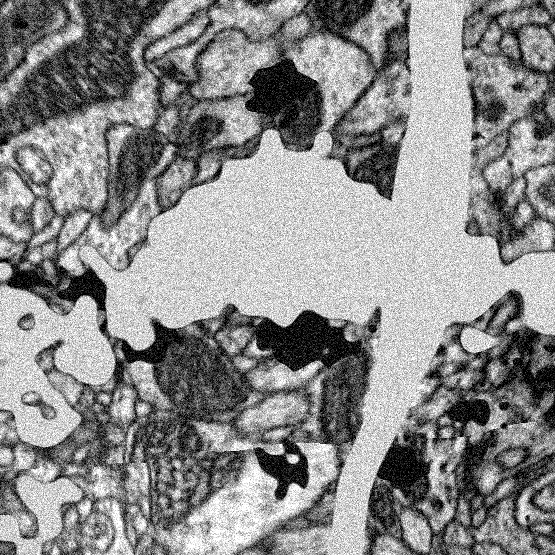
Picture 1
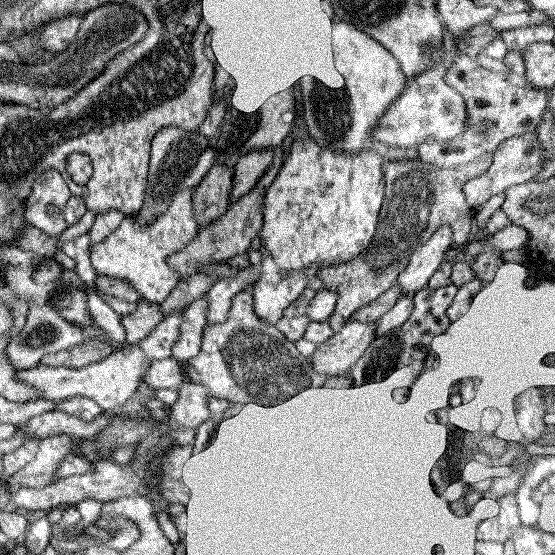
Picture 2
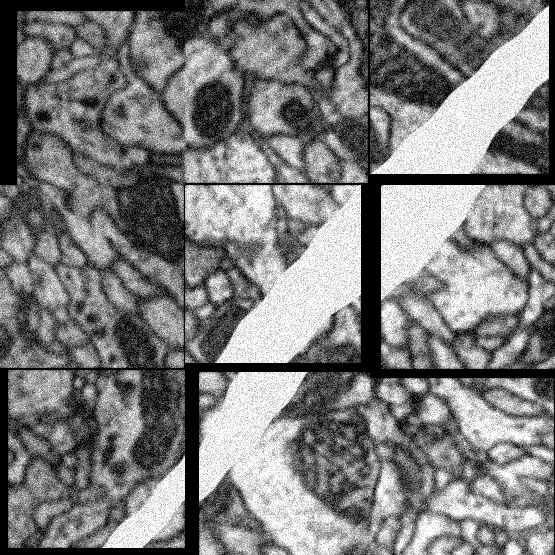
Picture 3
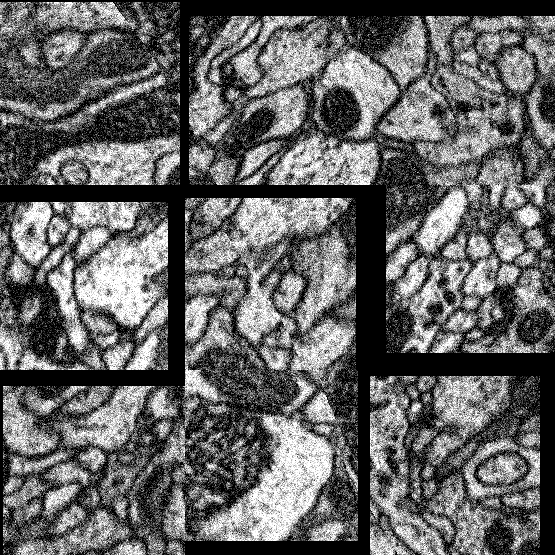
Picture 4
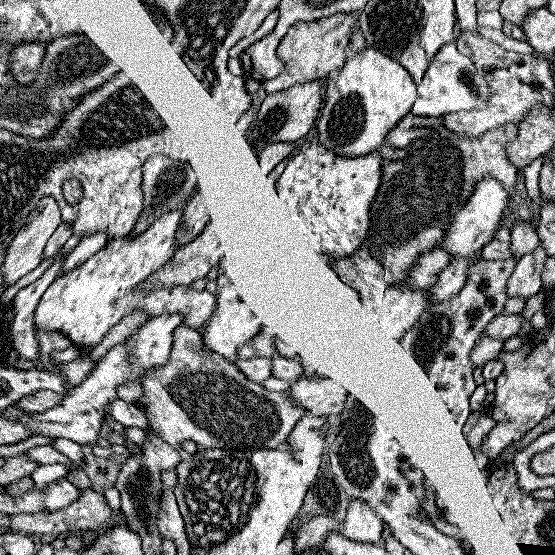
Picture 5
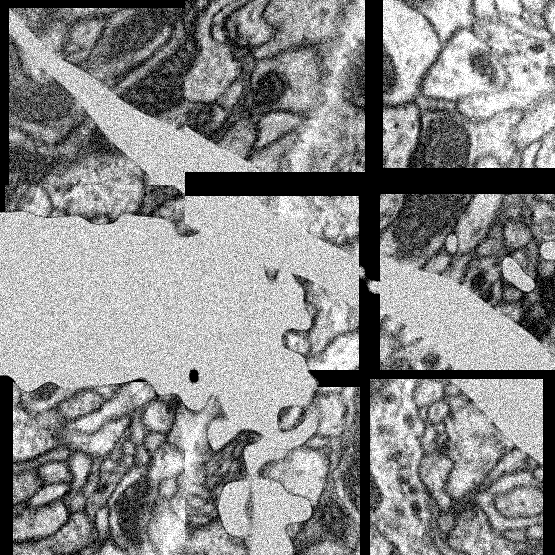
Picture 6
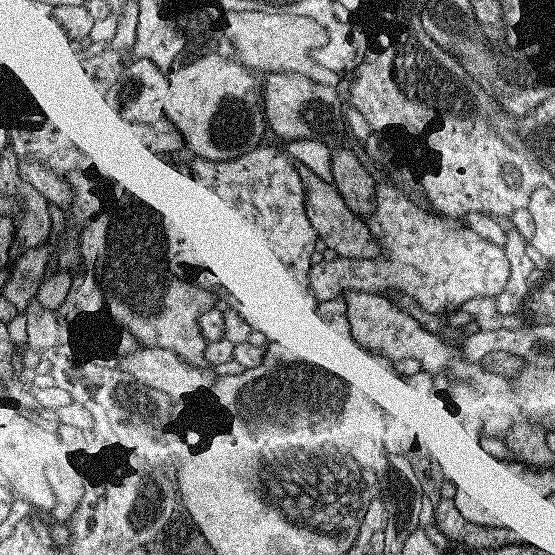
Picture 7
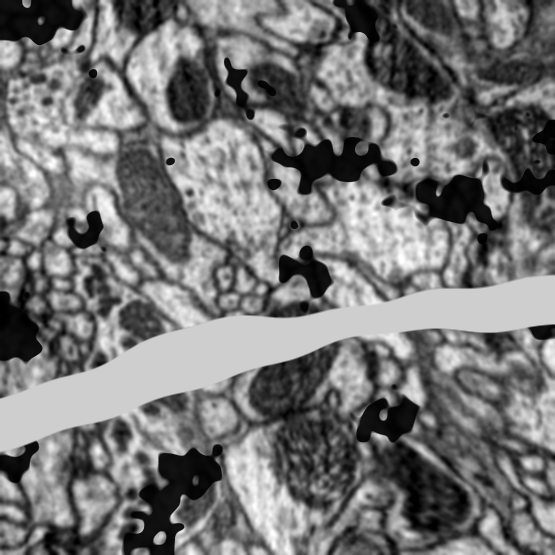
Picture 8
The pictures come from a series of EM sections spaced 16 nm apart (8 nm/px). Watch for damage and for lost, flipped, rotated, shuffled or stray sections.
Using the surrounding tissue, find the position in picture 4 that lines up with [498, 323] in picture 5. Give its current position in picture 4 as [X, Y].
[459, 317]

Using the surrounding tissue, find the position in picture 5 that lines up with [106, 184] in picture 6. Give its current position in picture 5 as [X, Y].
[108, 176]

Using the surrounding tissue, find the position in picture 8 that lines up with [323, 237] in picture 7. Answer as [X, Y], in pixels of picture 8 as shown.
[288, 210]

